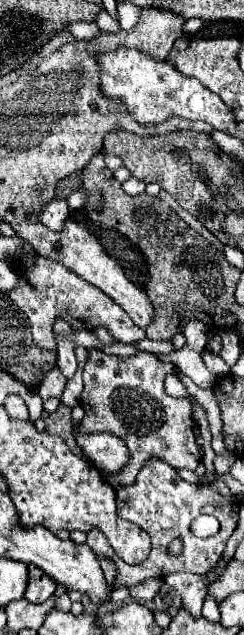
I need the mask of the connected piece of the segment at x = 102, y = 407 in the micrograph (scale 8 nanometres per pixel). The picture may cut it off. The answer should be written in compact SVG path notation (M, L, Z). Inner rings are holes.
M90 347L82 375L84 391L80 405L86 415L80 421L80 433L112 433L124 439L130 451L120 477L118 473L102 473L114 489L132 485L146 457L160 457L174 469L196 471L200 465L200 449L192 427L192 403L188 397L170 397L164 389L164 379L168 375L180 375L174 363L162 361L154 353L118 357Z

